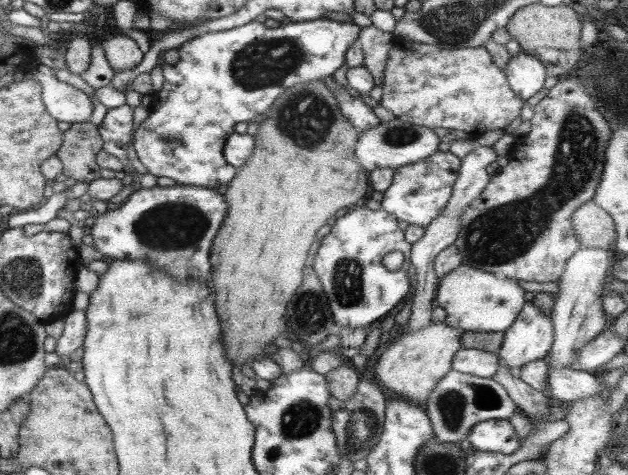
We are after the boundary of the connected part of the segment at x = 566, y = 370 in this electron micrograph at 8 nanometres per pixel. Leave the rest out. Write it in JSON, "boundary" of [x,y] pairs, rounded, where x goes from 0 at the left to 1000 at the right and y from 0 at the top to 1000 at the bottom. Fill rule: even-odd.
{"boundary":[[[873,773],[869,832],[890,844],[922,844],[944,832],[968,832],[960,806],[919,773]]]}

